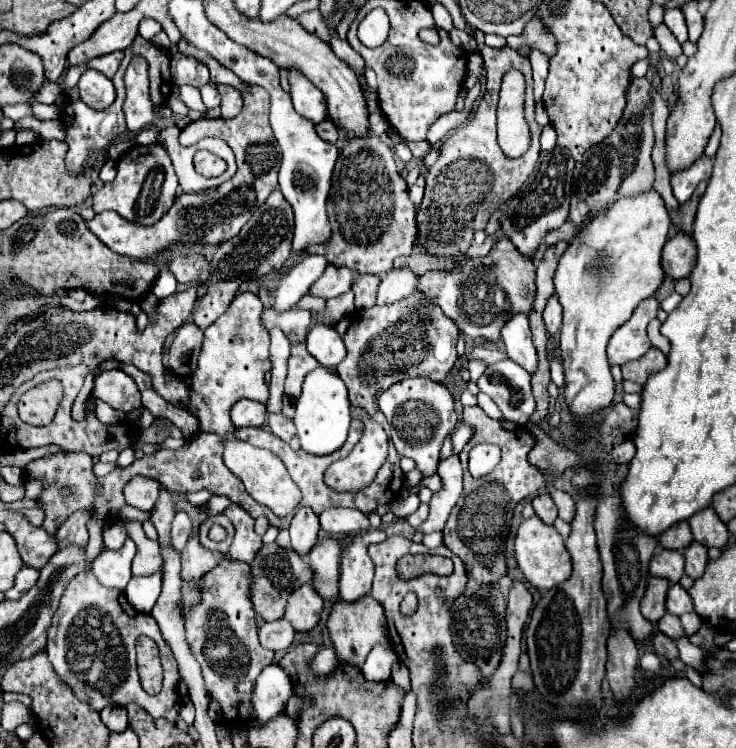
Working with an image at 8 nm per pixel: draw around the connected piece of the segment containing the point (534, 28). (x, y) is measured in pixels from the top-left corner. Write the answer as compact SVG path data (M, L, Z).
M533 18L523 34L519 36L508 36L506 38L507 45L515 50L519 49L521 46L527 46L529 50L541 50L545 54L553 54L555 52L555 44L553 44L553 36L549 36L549 30L537 20Z

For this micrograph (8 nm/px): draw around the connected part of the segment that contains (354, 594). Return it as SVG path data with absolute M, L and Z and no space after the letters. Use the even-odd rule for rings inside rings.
M371 528L349 542L345 548L345 560L341 560L341 598L345 602L357 602L359 598L367 596L371 590L373 580L373 562L369 560L367 546L373 542L383 542L385 530Z

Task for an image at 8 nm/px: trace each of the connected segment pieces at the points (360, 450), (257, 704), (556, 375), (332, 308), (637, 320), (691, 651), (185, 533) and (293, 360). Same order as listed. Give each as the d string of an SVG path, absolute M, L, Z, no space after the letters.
M351 406L351 418L361 420L365 424L365 432L363 432L361 440L355 444L355 448L351 450L351 454L347 458L337 460L327 468L325 482L329 482L335 490L365 488L373 480L373 476L377 474L377 468L381 468L381 464L387 458L387 434L385 434L385 430L373 418L369 418L369 414L361 406Z
M269 664L263 668L255 684L253 694L253 722L249 726L261 726L269 718L283 714L287 698L293 694L293 682L289 674L279 668L279 664Z
M547 344L547 354L549 354L549 362L551 362L551 380L563 388L565 386L565 372L563 372L563 366L559 364L559 360L555 358L555 346Z
M345 292L345 294L337 296L337 298L331 298L331 300L327 300L327 310L325 312L319 312L321 324L335 324L343 316L351 314L353 310L355 310L353 292Z
M653 296L643 300L635 308L631 320L613 332L607 346L607 356L611 364L621 366L629 360L637 360L651 348L651 342L647 338L647 324L649 320L655 318L657 308L659 308L659 302Z
M681 636L675 640L675 646L679 650L679 658L687 664L687 666L693 666L695 670L701 672L701 660L705 660L705 652L701 652L699 646L691 644L687 636Z
M177 512L175 514L175 520L173 520L173 524L171 524L171 548L175 550L175 552L181 552L183 548L185 548L185 542L187 542L187 538L189 538L189 528L191 528L191 520L189 520L189 516L185 516L185 512Z
M297 342L291 346L291 356L289 356L289 372L287 372L287 380L285 380L285 394L295 402L301 396L301 386L305 380L305 374L321 368L319 360L313 358L307 352L305 342Z

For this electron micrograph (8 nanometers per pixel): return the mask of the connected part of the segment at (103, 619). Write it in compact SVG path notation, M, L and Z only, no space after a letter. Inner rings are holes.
M83 572L67 584L67 590L53 614L51 628L47 630L47 656L57 676L93 710L101 712L107 704L127 706L135 702L155 720L165 718L173 724L177 722L181 710L181 696L177 692L177 662L169 644L163 640L155 618L151 614L137 612L121 590L103 588L91 572ZM137 636L153 638L161 652L163 688L155 696L147 694L139 682L135 666Z

